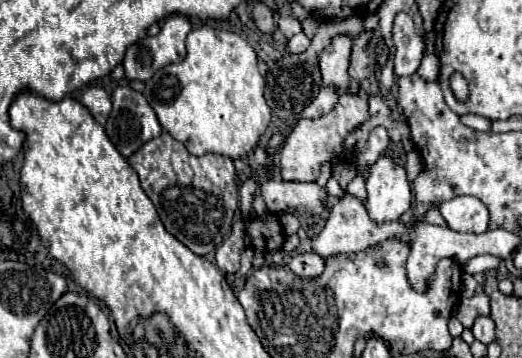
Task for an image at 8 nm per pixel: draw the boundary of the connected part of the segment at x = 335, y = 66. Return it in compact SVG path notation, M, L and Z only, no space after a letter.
M336 35L332 43L320 53L320 71L324 85L336 85L346 89L350 85L348 79L348 63L350 63L350 47L352 39L348 35Z

